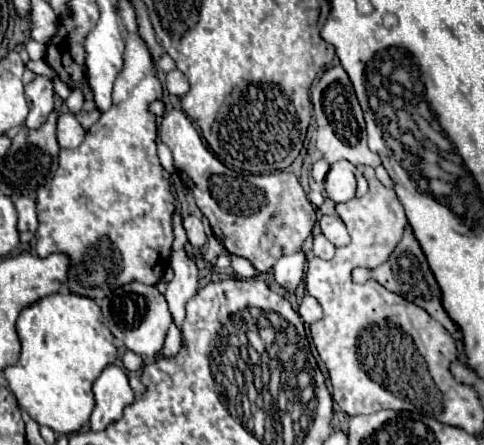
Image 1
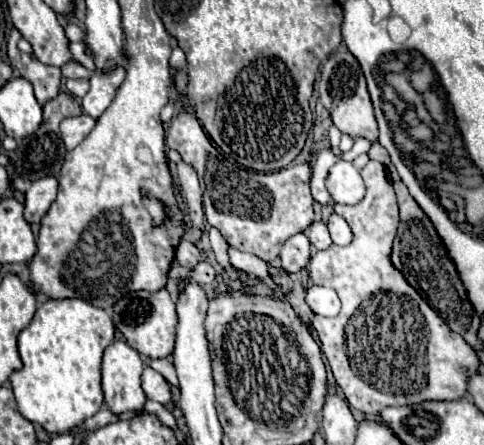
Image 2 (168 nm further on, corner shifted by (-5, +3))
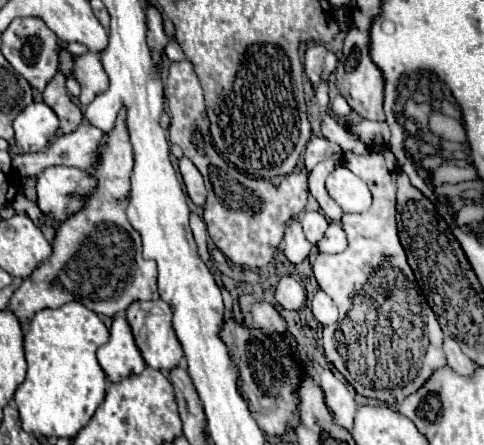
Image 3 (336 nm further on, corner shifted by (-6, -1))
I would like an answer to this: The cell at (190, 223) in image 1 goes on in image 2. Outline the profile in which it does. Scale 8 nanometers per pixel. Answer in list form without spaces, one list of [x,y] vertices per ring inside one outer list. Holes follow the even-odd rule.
[[[178,162],[178,180],[184,190],[184,198],[188,205],[188,216],[194,228],[204,230],[204,208],[202,208],[202,190],[194,168],[186,162]]]

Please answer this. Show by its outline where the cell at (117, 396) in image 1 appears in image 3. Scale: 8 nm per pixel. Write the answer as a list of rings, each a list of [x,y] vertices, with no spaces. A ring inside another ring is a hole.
[[[117,314],[111,324],[111,338],[97,350],[99,364],[109,380],[121,380],[123,376],[139,374],[145,368],[145,360],[135,344],[131,326],[125,314]]]

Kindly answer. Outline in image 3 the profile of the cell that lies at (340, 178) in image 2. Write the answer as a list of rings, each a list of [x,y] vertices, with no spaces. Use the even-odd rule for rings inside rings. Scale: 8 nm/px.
[[[337,166],[327,176],[327,192],[343,212],[365,212],[371,206],[371,192],[367,184],[343,166]]]

